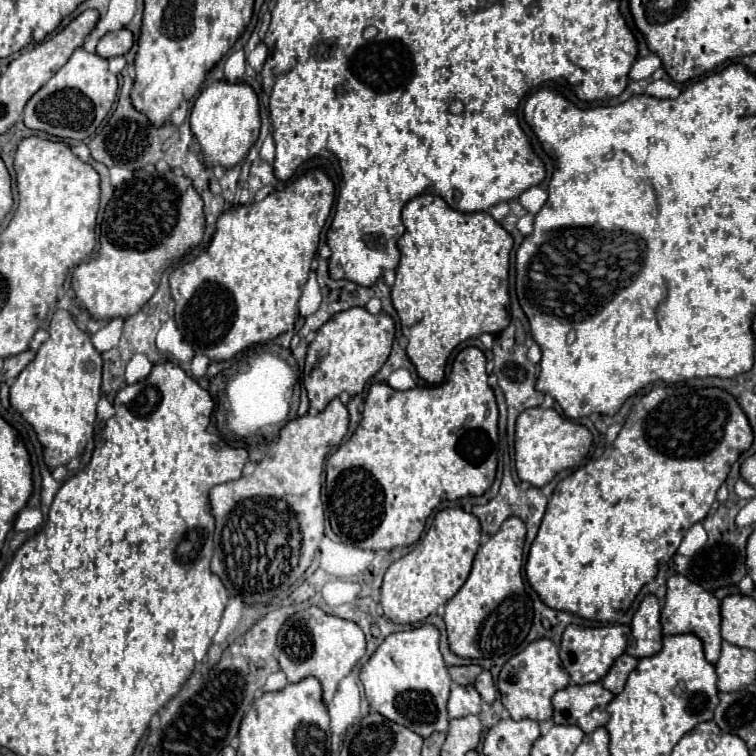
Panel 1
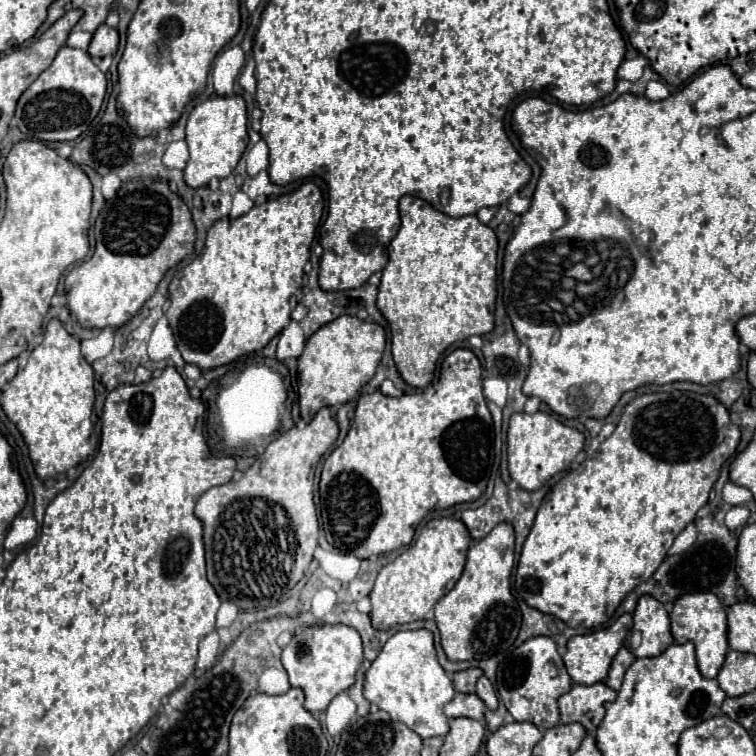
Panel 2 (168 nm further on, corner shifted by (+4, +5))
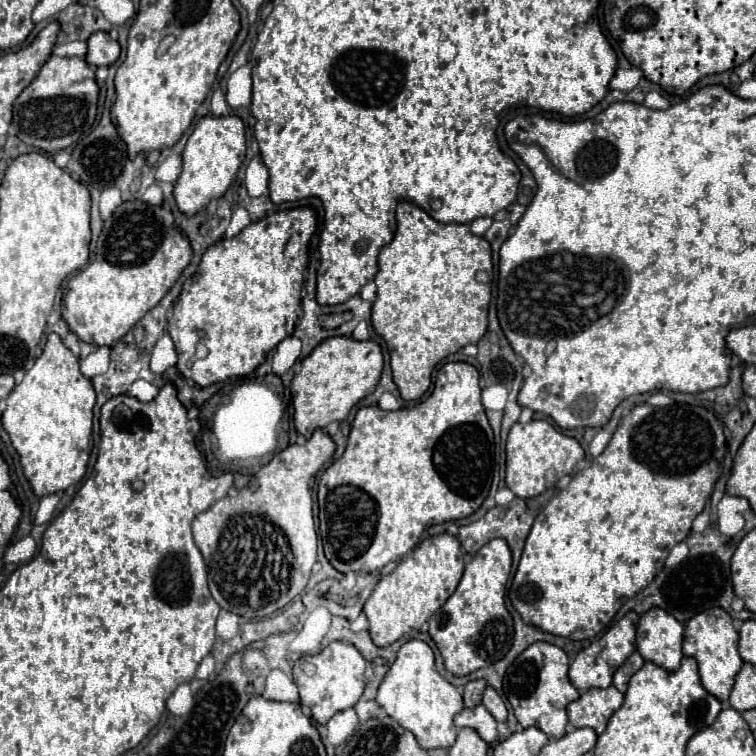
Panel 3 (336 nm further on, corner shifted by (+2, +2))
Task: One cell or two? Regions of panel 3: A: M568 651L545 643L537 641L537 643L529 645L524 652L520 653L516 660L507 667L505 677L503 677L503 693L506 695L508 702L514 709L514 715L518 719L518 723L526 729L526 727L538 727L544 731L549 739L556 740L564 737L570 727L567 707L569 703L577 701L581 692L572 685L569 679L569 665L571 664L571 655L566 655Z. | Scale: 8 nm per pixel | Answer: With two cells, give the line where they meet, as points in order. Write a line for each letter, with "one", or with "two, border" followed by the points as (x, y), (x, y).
A: one

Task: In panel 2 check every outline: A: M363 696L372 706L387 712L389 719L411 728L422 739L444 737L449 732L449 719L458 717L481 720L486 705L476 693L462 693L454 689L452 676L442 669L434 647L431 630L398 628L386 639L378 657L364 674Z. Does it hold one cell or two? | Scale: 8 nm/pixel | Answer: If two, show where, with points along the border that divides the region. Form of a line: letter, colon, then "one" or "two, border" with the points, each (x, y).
A: two, border (456, 691), (442, 707), (443, 712), (449, 718)

